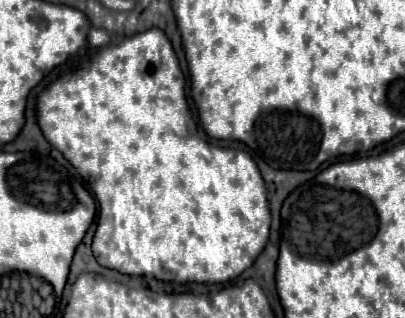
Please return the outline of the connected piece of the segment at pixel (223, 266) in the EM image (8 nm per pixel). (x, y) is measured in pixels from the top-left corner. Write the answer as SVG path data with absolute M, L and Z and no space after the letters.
M151 28L143 34L125 38L117 46L101 48L101 52L95 58L87 60L75 74L67 74L65 78L55 80L39 96L37 114L39 114L39 126L45 132L45 138L73 164L73 168L77 168L77 172L83 176L83 180L87 180L87 184L91 186L99 202L99 222L97 222L97 232L93 238L93 254L101 266L117 270L121 274L129 274L129 276L153 276L161 282L223 284L237 278L243 270L253 266L257 256L263 252L269 240L269 230L271 230L271 212L269 212L263 176L247 152L221 148L199 138L197 134L189 134L189 124L187 124L189 106L185 100L185 76L179 68L179 60L171 48L171 42L159 28Z

